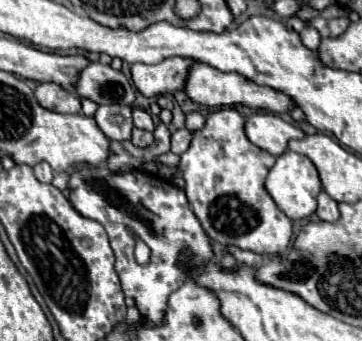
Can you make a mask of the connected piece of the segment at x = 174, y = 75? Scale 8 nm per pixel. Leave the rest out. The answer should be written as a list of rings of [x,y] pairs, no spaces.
[[[168,57],[156,65],[134,63],[132,81],[136,89],[146,97],[184,91],[186,81],[188,81],[188,71],[196,63],[198,61],[190,57]]]

